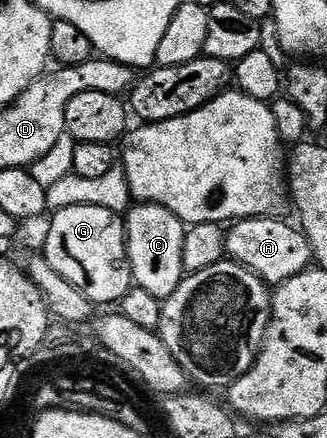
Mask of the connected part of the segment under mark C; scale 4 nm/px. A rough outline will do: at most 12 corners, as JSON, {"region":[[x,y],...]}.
{"region":[[156,202],[127,211],[134,285],[160,300],[185,277],[185,223]]}

